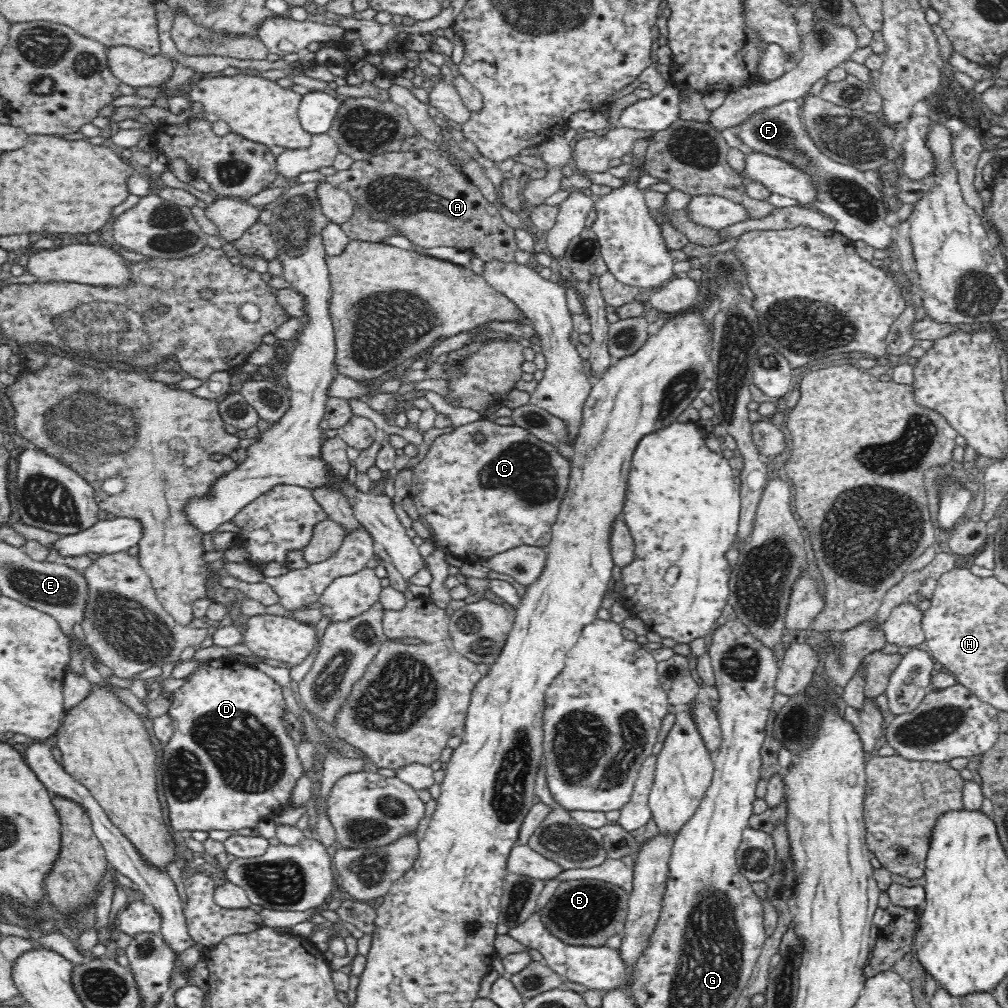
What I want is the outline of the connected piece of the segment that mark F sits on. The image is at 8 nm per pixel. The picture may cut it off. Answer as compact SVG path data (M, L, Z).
M799 100L782 102L778 106L757 110L734 129L734 133L754 153L781 158L809 174L817 193L816 200L808 207L814 206L824 216L831 216L835 221L836 232L857 242L866 252L877 248L887 249L890 256L895 249L891 248L891 244L896 242L896 233L894 227L884 223L889 210L888 204L883 200L880 186L868 182L861 167L836 162L819 151L803 126L803 119L798 115L800 112Z

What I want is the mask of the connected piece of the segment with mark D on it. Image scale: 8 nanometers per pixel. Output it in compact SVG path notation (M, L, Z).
M228 657L205 661L185 679L186 683L184 686L174 692L174 702L170 704L168 709L168 714L170 719L172 719L173 733L171 739L165 742L162 748L161 774L164 796L166 796L169 808L170 826L176 831L177 835L180 832L189 834L194 831L209 833L211 830L223 830L235 834L243 828L256 829L260 820L272 820L275 814L290 806L289 801L292 789L304 771L300 758L296 754L297 746L293 743L292 737L287 733L283 725L282 717L285 715L287 707L283 698L282 688L264 672Z

